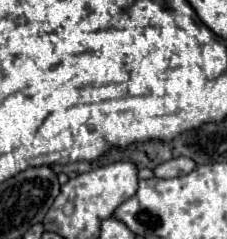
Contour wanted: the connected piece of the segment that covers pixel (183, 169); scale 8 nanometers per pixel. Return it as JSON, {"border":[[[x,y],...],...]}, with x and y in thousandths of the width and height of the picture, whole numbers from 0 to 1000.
{"border":[[[789,657],[789,665],[753,665],[736,682],[709,682],[692,707],[683,707],[683,741],[709,741],[709,749],[744,749],[744,741],[797,741],[797,732],[824,732],[859,707],[859,674],[833,665],[833,657]]]}

